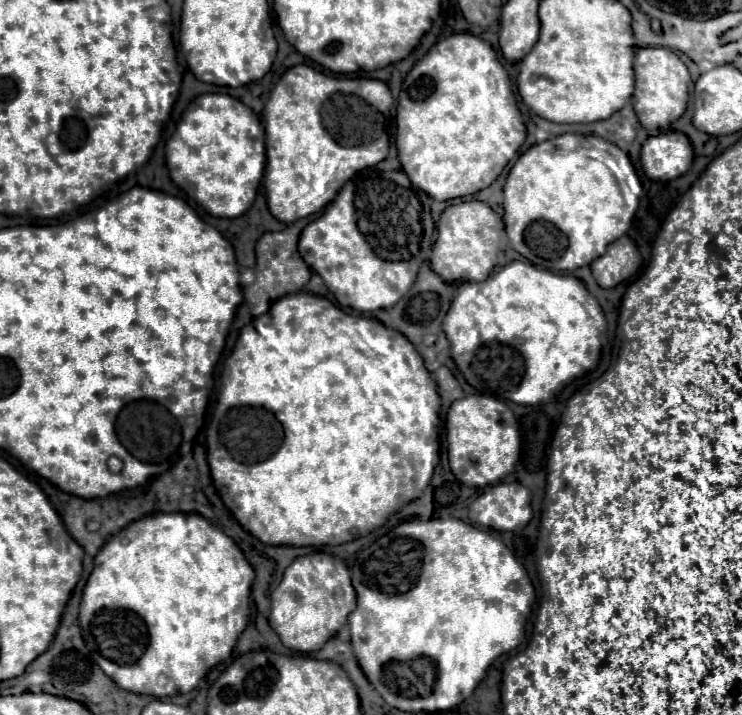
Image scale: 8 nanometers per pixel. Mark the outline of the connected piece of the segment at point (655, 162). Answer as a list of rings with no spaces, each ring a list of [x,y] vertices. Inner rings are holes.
[[[668,131],[642,143],[642,167],[650,179],[670,181],[684,175],[692,165],[692,145],[684,133]]]

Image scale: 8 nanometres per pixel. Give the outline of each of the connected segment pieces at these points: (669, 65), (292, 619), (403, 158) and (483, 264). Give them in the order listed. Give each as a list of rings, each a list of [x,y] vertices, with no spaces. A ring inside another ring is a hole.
[[[644,47],[636,51],[634,73],[636,91],[632,95],[632,105],[642,127],[648,131],[668,131],[670,125],[686,111],[690,83],[688,67],[666,47]]]
[[[320,551],[298,557],[284,571],[282,581],[270,599],[270,627],[278,633],[280,641],[294,651],[322,649],[322,645],[336,635],[336,631],[346,623],[348,615],[356,609],[356,593],[350,585],[350,575],[344,561]]]
[[[456,33],[438,41],[406,75],[396,107],[398,159],[410,181],[432,199],[446,201],[486,189],[518,155],[526,139],[526,125],[512,93],[510,77],[492,45],[470,33]]]
[[[464,201],[444,209],[436,225],[438,239],[432,249],[430,265],[444,281],[484,281],[496,265],[498,257],[498,231],[496,213],[482,201]]]

